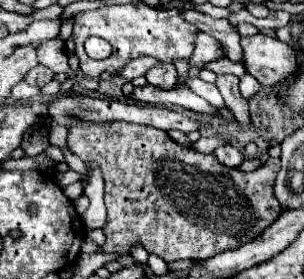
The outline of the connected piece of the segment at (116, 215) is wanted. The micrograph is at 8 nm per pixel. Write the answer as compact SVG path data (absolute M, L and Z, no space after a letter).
M78 123L68 133L68 147L84 163L98 163L104 177L104 203L108 207L108 219L104 225L106 253L130 253L134 245L142 245L148 253L156 253L166 263L178 259L202 261L220 251L236 249L254 239L264 227L268 227L282 207L272 193L272 183L280 169L280 159L268 159L260 169L242 173L238 169L224 167L214 155L204 155L192 147L178 145L166 131L136 123Z

